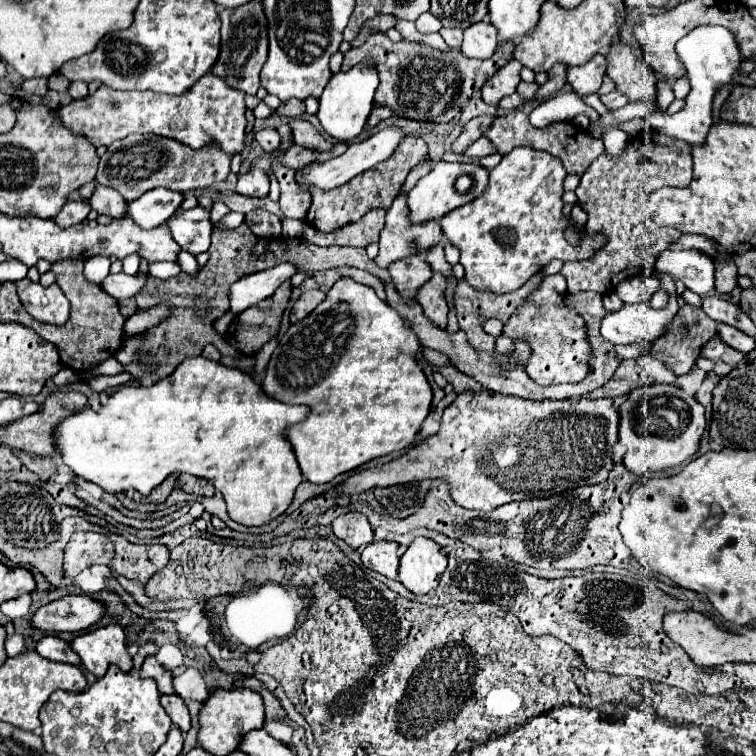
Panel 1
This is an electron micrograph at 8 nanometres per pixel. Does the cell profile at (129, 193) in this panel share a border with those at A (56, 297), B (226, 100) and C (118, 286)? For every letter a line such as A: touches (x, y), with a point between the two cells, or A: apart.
A: apart
B: touches (174, 140)
C: apart

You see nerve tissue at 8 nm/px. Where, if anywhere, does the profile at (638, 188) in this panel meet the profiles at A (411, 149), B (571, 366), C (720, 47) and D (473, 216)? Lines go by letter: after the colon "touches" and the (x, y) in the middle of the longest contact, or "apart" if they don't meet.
A: apart
B: touches (565, 282)
C: touches (671, 137)
D: touches (593, 254)

